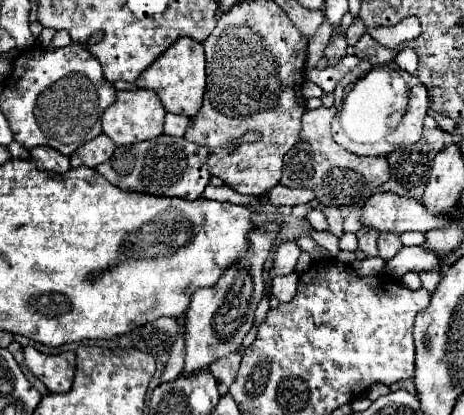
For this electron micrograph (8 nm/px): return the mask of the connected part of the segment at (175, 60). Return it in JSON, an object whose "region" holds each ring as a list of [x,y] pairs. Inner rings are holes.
{"region":[[[177,38],[135,82],[139,88],[151,88],[161,98],[167,112],[195,116],[201,108],[206,87],[206,60],[203,44],[193,38]]]}

